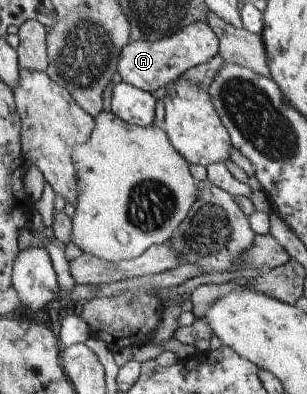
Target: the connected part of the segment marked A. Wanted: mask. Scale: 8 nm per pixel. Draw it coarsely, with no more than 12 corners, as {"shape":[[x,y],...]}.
{"shape":[[206,21],[127,43],[123,83],[152,93],[218,53]]}

